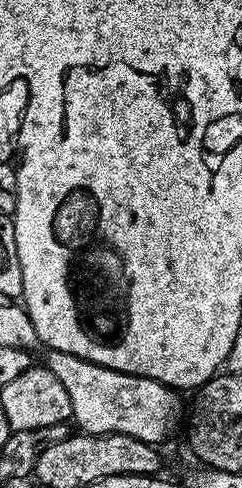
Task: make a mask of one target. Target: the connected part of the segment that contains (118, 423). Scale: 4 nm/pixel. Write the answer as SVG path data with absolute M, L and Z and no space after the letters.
M43 350L41 362L67 390L72 402L71 420L83 434L110 435L124 433L154 446L162 445L184 419L181 394L173 387L151 378L136 377L134 374L120 373L98 363L76 357L74 354L60 353L59 350Z

